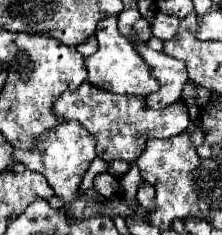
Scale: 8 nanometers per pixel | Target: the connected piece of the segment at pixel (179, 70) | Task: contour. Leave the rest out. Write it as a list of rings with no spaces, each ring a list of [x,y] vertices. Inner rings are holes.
[[[133,39],[133,41],[135,41],[135,49],[141,53],[145,63],[149,65],[151,75],[159,81],[159,91],[147,95],[145,105],[149,109],[165,109],[167,105],[177,103],[181,99],[181,91],[189,79],[183,61],[173,59],[165,53],[153,51],[143,41],[137,41],[137,39]]]

